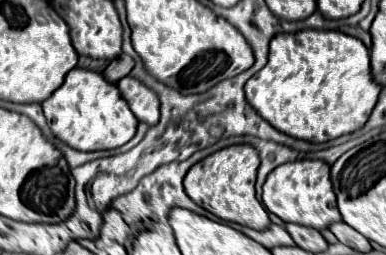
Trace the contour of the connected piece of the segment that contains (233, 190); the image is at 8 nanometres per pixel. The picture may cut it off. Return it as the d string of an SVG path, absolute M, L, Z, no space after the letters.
M247 144L229 146L219 152L213 152L205 160L197 162L185 176L185 192L187 196L205 208L207 212L215 214L225 222L235 222L241 226L249 226L253 230L265 230L269 222L269 212L255 196L255 176L259 168L259 156L255 148Z

